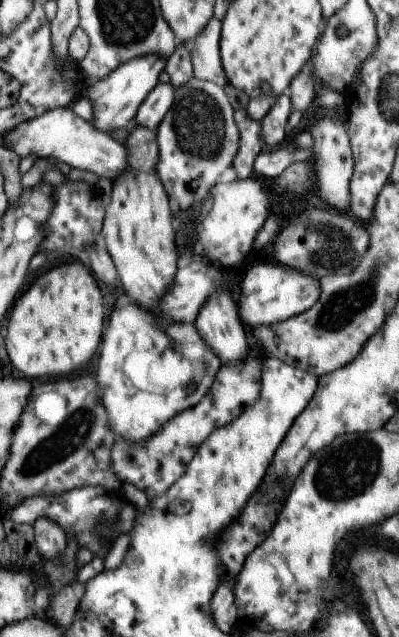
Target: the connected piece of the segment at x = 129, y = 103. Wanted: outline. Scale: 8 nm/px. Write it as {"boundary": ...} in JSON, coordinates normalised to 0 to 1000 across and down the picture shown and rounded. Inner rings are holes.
{"boundary":[[[391,85],[331,91],[301,104],[293,102],[266,121],[223,133],[218,155],[233,171],[233,188],[226,193],[238,203],[276,212],[273,206],[321,198],[366,148],[396,130],[396,118],[411,111],[414,96],[416,93],[398,91]]]}

